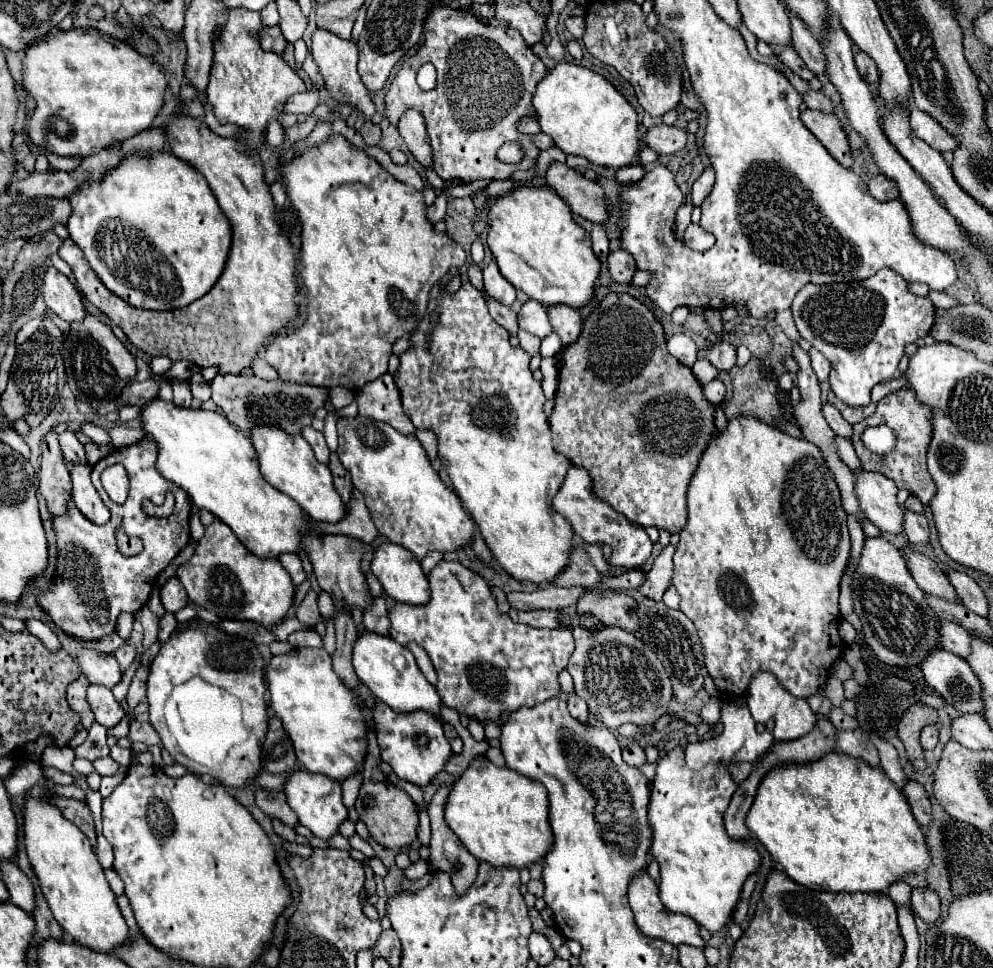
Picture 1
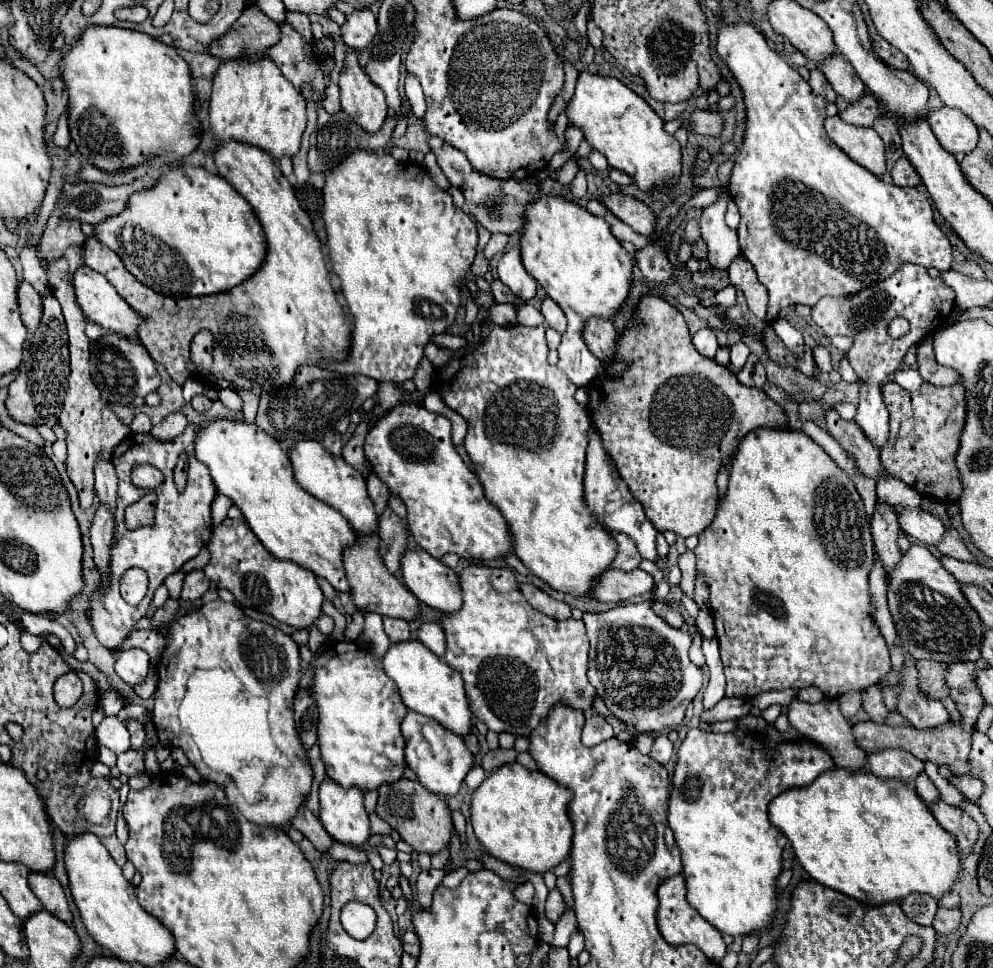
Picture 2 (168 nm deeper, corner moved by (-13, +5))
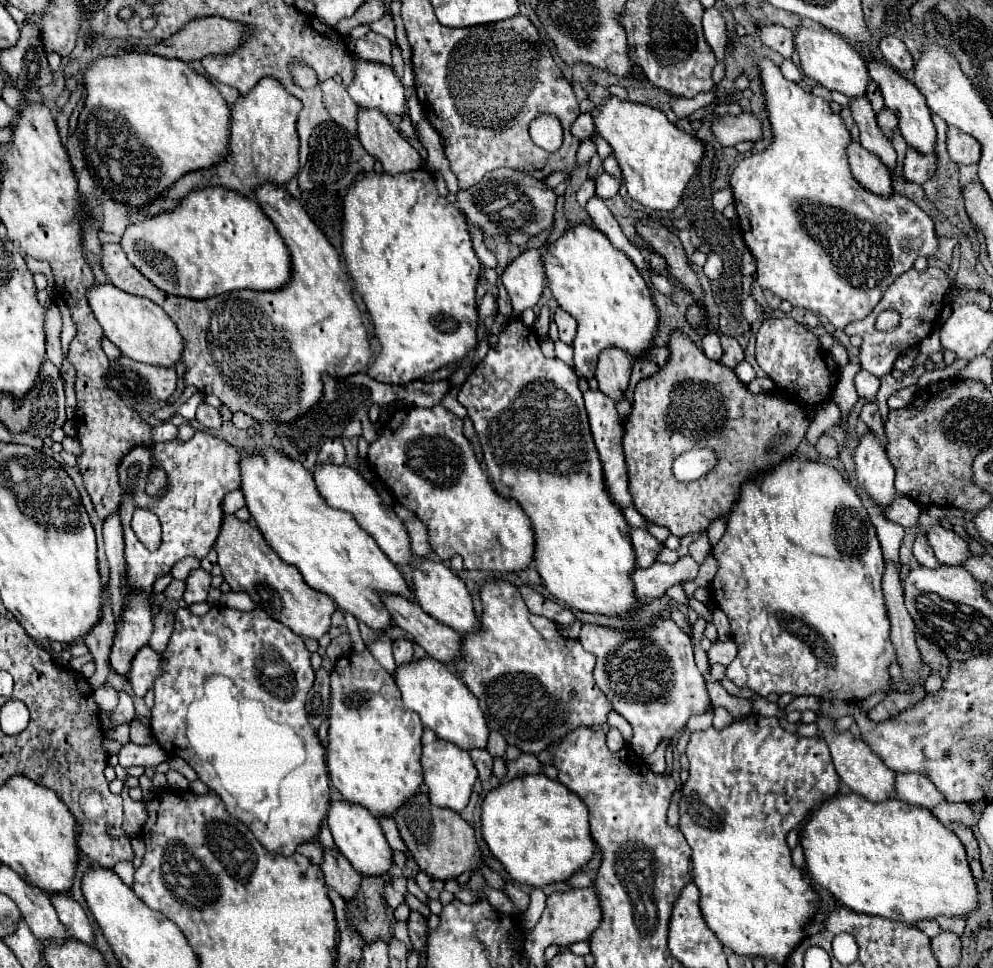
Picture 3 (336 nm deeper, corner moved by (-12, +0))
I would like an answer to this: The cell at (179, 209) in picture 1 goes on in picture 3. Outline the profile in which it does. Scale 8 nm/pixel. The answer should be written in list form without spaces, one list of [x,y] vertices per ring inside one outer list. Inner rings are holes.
[[[206,188],[204,192],[192,192],[176,210],[162,212],[150,220],[128,226],[120,244],[128,260],[140,272],[144,272],[144,276],[154,286],[168,294],[178,294],[184,298],[204,300],[242,288],[274,292],[284,288],[292,280],[290,252],[272,220],[268,220],[256,200],[246,200],[246,196],[238,196],[238,192],[226,192],[224,188]]]

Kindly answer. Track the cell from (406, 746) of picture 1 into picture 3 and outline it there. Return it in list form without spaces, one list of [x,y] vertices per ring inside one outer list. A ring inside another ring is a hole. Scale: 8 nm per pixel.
[[[424,730],[422,740],[422,768],[424,768],[424,784],[430,788],[430,802],[438,808],[450,808],[454,812],[462,812],[470,800],[472,786],[478,778],[474,762],[470,754],[450,740],[436,736],[432,730]]]

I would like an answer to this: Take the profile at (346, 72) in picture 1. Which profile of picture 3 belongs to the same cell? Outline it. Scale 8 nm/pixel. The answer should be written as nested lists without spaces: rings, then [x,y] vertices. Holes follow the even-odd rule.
[[[358,110],[358,138],[364,150],[382,162],[386,174],[410,172],[424,166],[418,150],[378,110]]]

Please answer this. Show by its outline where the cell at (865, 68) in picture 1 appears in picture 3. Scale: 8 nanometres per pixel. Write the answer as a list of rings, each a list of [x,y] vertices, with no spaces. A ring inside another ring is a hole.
[[[884,36],[880,40],[880,52],[882,52],[884,60],[888,60],[902,74],[908,74],[914,66],[906,44],[898,36]]]

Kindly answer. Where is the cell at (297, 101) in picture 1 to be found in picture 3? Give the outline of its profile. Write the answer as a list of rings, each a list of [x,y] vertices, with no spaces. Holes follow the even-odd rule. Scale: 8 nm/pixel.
[[[334,78],[324,80],[322,84],[322,100],[326,110],[330,112],[332,120],[340,126],[344,126],[348,132],[356,134],[358,132],[358,124],[356,124],[356,114],[358,114],[358,106],[354,104],[354,100],[350,98],[350,94],[346,92],[346,88],[342,88],[342,84],[334,82]]]

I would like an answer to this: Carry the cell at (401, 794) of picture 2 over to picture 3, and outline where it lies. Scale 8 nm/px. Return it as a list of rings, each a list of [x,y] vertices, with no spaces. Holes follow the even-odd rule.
[[[416,794],[412,800],[408,800],[394,814],[394,820],[412,858],[430,878],[452,880],[464,872],[476,872],[484,866],[482,852],[474,838],[474,828],[466,820],[462,820],[460,814],[448,808],[432,806],[424,794]]]

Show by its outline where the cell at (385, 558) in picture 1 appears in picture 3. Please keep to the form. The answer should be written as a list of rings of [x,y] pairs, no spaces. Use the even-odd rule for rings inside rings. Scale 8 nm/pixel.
[[[426,560],[414,570],[414,596],[416,596],[416,602],[426,610],[426,614],[430,614],[438,622],[454,628],[460,634],[468,634],[468,632],[482,628],[480,620],[476,618],[472,596],[470,596],[466,584],[444,564]]]

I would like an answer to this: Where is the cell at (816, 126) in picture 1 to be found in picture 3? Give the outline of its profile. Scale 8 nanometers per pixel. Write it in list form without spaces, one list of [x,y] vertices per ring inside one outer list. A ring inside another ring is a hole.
[[[854,140],[848,148],[848,158],[850,158],[850,168],[852,168],[852,176],[872,194],[880,196],[880,198],[888,198],[892,196],[892,178],[888,168],[878,160],[878,156],[874,156],[872,152],[868,152],[858,140]]]

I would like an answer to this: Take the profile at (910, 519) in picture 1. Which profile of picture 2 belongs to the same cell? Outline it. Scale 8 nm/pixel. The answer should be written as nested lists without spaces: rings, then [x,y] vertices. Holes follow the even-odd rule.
[[[947,527],[945,533],[943,533],[943,539],[935,545],[937,551],[941,555],[949,555],[949,557],[955,557],[955,559],[961,559],[961,561],[975,561],[971,557],[971,553],[967,551],[967,547],[963,545],[959,533],[953,529],[953,527]]]

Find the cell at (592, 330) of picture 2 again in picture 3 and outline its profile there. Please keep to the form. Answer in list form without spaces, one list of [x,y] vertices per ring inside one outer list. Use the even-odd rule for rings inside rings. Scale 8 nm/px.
[[[608,348],[598,358],[598,366],[596,366],[598,390],[604,392],[612,402],[620,402],[628,388],[630,370],[632,370],[632,364],[626,352],[618,348]]]

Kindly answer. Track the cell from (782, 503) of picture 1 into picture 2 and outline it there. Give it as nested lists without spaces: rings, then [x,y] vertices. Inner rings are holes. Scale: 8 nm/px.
[[[759,427],[741,439],[737,453],[733,455],[731,461],[729,487],[725,495],[719,499],[719,509],[713,523],[699,535],[695,557],[697,557],[697,573],[703,575],[709,587],[709,607],[715,621],[715,633],[719,641],[723,669],[727,675],[727,689],[725,689],[727,697],[749,699],[763,691],[803,689],[815,685],[825,693],[825,697],[833,699],[833,697],[841,697],[851,689],[867,689],[871,685],[877,685],[891,671],[887,643],[879,633],[879,627],[871,619],[867,575],[873,563],[873,541],[871,541],[871,531],[869,531],[869,521],[865,517],[863,501],[849,475],[825,453],[823,447],[819,447],[803,431]]]

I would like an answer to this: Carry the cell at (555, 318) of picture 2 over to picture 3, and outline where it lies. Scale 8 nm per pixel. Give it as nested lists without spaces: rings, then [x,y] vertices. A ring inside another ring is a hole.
[[[558,308],[554,312],[554,322],[558,324],[558,330],[560,330],[560,340],[566,342],[566,344],[572,344],[574,342],[574,336],[576,336],[576,320],[562,308]]]

